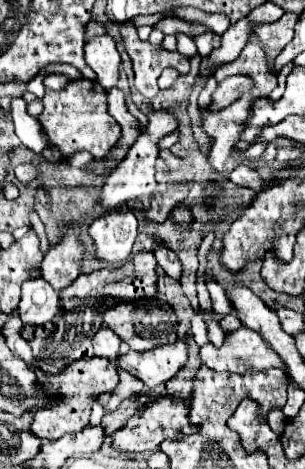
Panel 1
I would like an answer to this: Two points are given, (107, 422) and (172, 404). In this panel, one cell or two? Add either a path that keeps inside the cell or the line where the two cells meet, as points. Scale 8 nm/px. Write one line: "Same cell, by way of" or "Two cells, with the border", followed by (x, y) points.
Two cells, with the border (113, 435), (118, 429), (124, 427), (127, 420), (135, 412), (140, 412), (147, 404), (154, 400)

